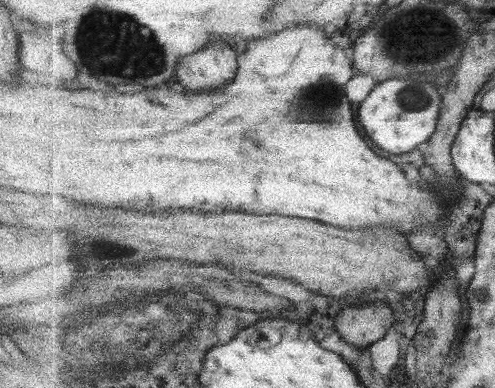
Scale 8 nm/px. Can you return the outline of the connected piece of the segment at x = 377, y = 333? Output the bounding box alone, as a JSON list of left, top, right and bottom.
[338,301,397,349]

